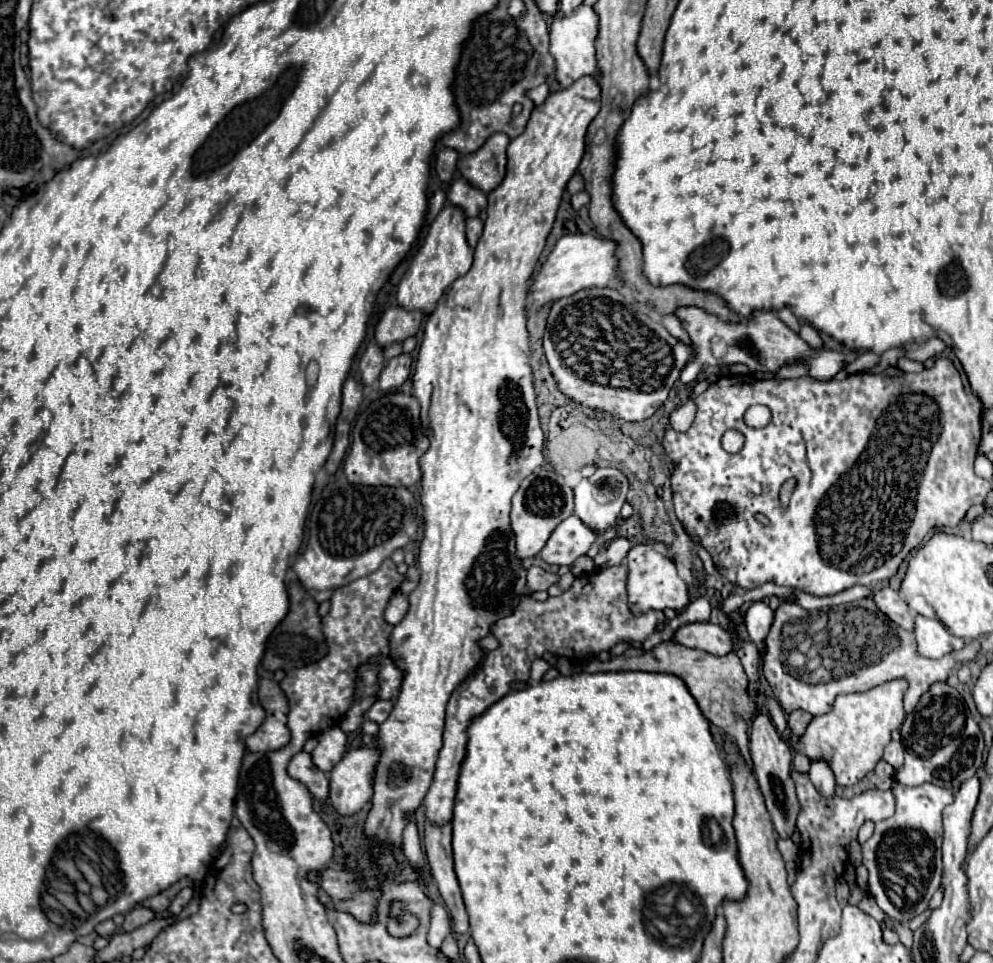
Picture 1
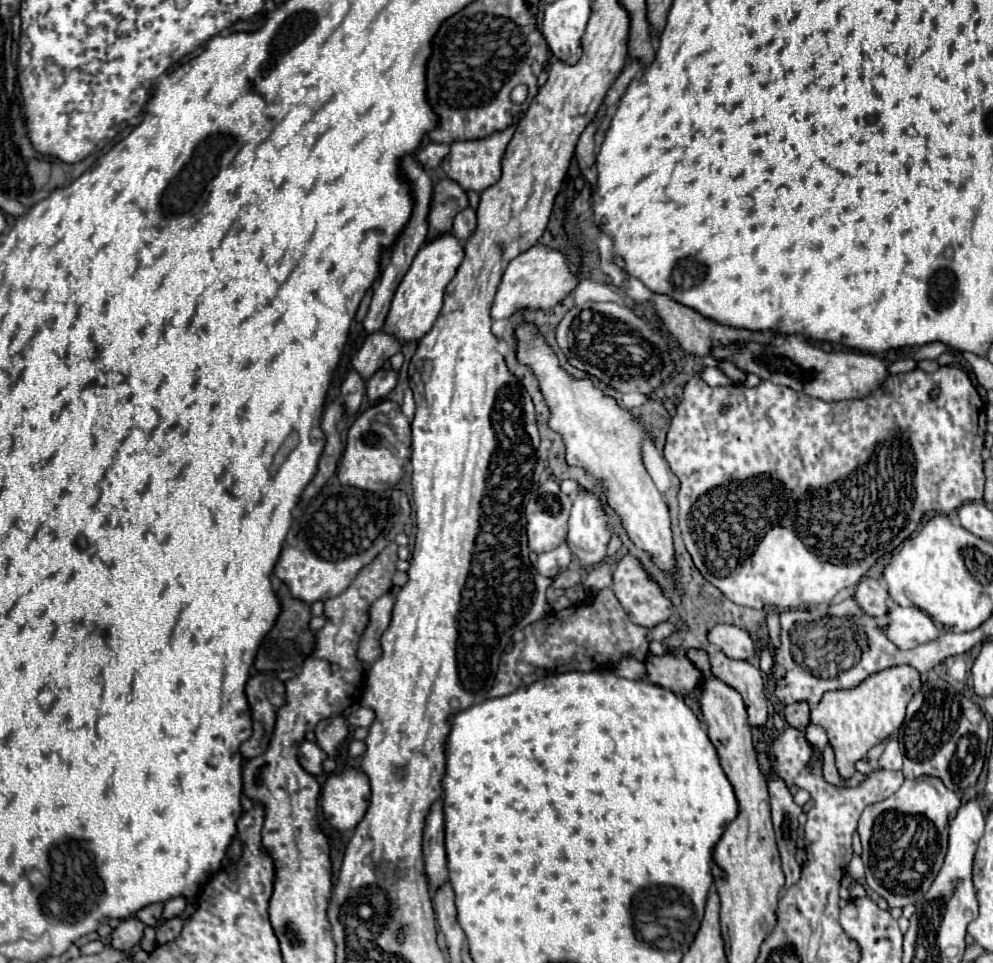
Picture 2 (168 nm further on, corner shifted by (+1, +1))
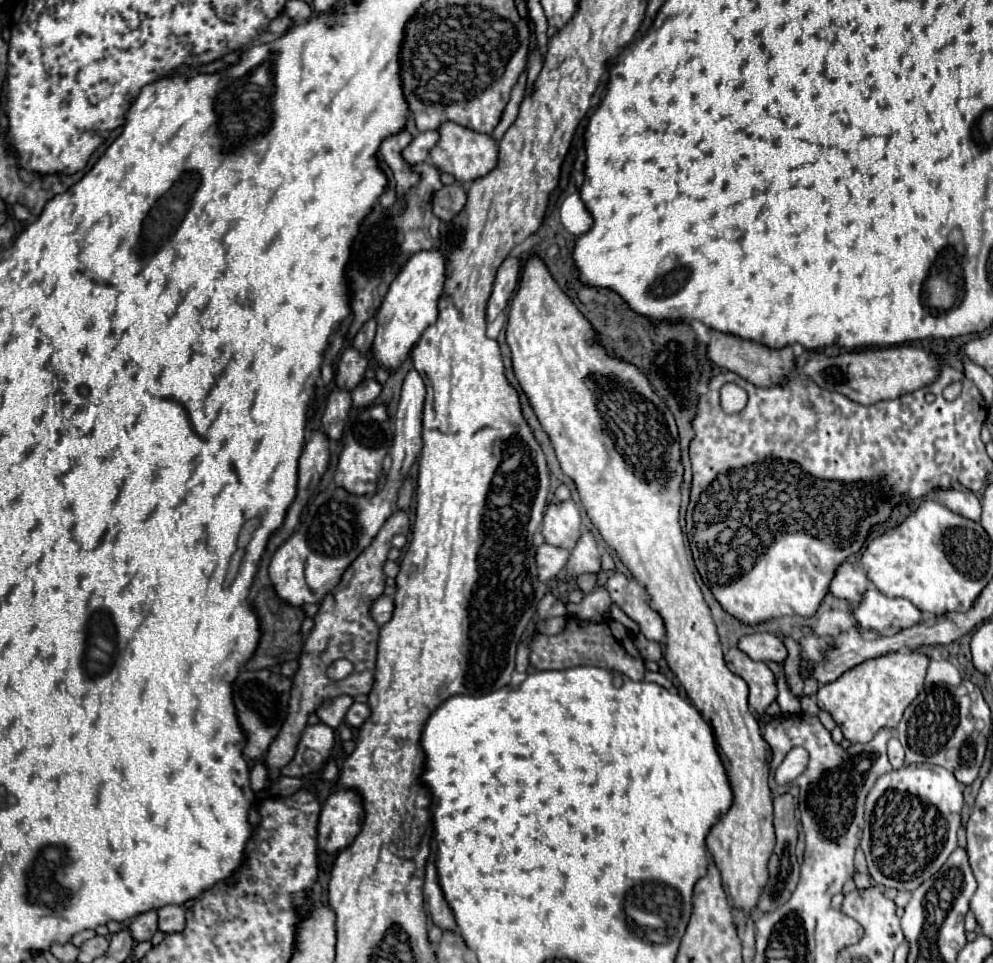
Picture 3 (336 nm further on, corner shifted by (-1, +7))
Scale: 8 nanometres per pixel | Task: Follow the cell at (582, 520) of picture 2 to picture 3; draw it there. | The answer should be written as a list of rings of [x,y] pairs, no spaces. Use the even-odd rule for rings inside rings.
[[[581,529],[581,537],[571,551],[565,575],[569,579],[581,573],[597,573],[601,569],[601,553],[595,535],[589,529]]]

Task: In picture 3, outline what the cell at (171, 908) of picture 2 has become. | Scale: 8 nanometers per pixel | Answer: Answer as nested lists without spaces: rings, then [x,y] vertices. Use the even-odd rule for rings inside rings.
[[[165,905],[159,911],[159,929],[163,933],[175,933],[185,925],[185,909],[181,905]]]

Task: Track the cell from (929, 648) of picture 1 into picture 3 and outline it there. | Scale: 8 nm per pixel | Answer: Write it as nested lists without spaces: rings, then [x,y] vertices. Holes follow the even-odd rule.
[[[869,587],[867,593],[863,595],[863,601],[855,607],[855,619],[859,627],[863,629],[873,629],[873,631],[885,631],[891,627],[897,629],[909,629],[921,623],[921,611],[907,599],[889,599],[883,593],[879,593],[875,587]]]

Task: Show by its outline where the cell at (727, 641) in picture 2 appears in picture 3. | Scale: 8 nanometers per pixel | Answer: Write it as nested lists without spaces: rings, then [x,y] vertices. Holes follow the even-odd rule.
[[[753,633],[739,639],[737,647],[755,661],[775,661],[781,663],[787,657],[787,649],[777,635]]]

